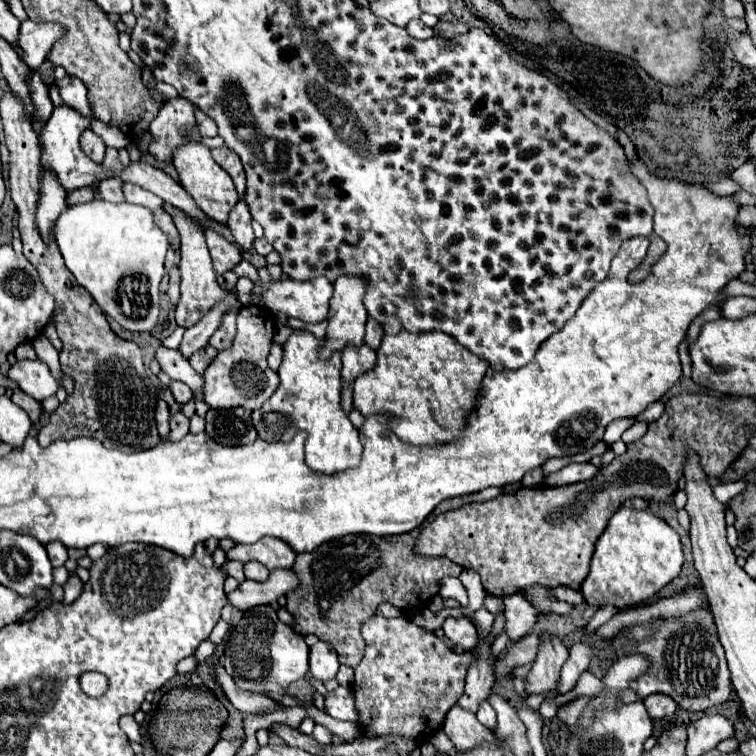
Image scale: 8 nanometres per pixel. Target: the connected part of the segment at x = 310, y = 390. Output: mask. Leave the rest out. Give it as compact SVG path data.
M296 330L288 338L284 344L284 360L278 368L280 388L258 412L252 412L252 424L258 438L266 442L290 442L300 430L304 430L308 434L306 466L320 474L336 474L360 464L362 444L358 430L340 408L340 352L324 362L318 358L320 346L322 338L316 338L310 332Z

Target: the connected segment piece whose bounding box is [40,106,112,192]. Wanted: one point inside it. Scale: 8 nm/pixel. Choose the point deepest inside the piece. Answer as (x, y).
(61, 154)

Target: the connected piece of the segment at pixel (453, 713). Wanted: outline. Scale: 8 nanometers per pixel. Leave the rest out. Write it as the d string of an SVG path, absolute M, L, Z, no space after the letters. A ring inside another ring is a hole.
M458 704L452 706L452 710L446 714L442 730L454 742L458 752L472 750L484 742L498 744L496 736L490 730L486 730L472 712L462 710Z

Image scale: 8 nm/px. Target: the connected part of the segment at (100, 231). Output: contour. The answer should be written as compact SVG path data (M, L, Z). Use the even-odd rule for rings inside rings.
M92 200L66 208L54 226L56 242L76 282L88 290L100 310L124 330L152 332L160 314L158 284L164 270L168 236L154 224L148 208Z

